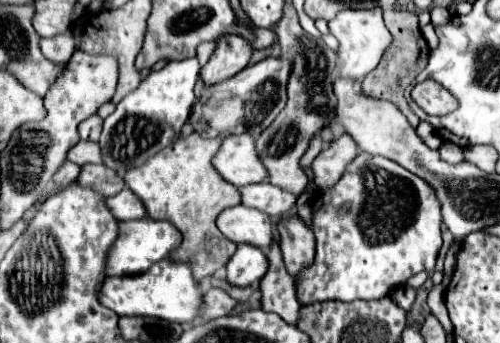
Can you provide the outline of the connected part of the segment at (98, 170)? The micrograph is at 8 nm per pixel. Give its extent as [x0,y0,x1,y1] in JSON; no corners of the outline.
[78,165,126,197]

